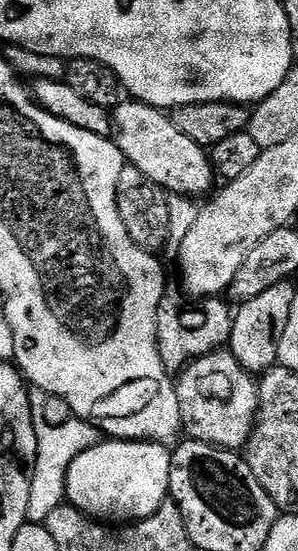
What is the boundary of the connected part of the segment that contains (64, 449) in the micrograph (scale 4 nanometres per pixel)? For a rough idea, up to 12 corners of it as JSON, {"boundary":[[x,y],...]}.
{"boundary":[[29,391],[38,438],[28,520],[44,524],[65,503],[66,474],[78,454],[101,443],[75,418],[50,426],[45,397]]}

